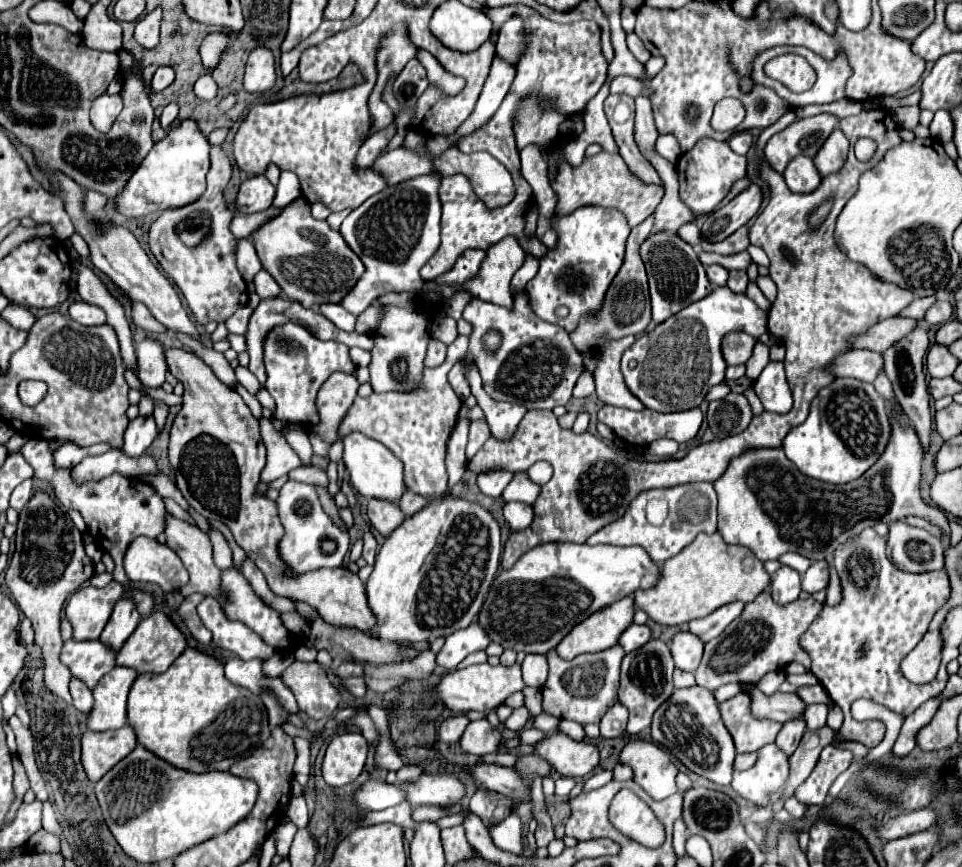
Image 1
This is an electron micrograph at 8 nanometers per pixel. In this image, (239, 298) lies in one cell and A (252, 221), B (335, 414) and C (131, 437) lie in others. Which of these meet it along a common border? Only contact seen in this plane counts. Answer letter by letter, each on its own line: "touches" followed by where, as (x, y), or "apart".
A: touches (231, 229)
B: apart
C: apart

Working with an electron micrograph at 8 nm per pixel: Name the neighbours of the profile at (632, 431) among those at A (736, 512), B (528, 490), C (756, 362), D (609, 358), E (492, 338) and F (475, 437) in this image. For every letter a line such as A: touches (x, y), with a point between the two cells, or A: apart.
A: apart
B: apart
C: apart
D: touches (623, 407)
E: apart
F: apart

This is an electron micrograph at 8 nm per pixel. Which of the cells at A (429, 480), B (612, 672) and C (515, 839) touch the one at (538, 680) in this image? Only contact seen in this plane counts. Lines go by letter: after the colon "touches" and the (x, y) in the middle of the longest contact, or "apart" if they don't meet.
A: apart
B: touches (548, 671)
C: apart

